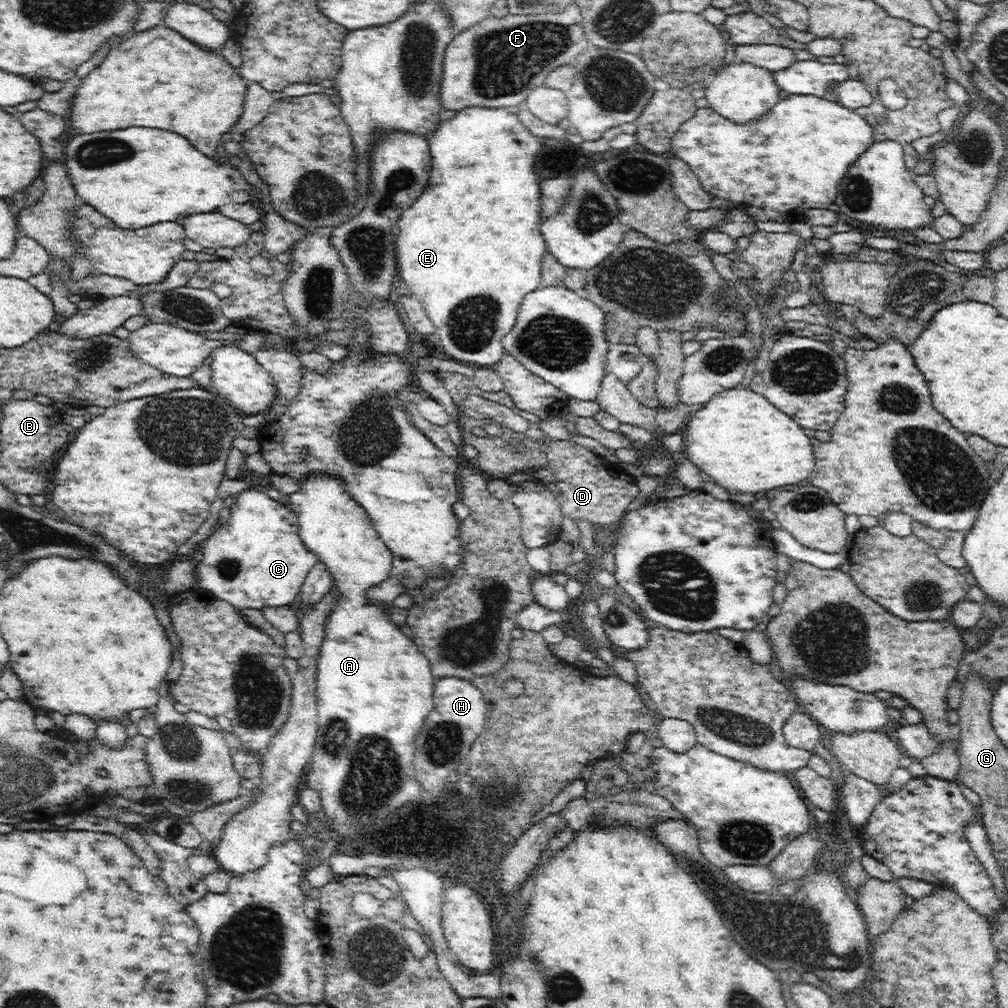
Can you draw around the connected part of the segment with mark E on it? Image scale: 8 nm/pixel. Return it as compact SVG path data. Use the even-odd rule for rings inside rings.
M504 107L464 108L424 137L433 160L432 170L428 188L398 219L398 274L410 288L407 292L420 298L436 327L433 342L438 352L475 367L493 368L504 354L501 340L515 326L523 298L541 287L541 266L547 248L541 233L542 182L534 164L541 142L522 123L515 109Z

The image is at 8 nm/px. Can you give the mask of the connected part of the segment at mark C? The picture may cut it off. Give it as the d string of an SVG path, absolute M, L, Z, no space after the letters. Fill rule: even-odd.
M246 489L241 493L238 493L234 496L236 501L231 505L230 517L228 520L217 526L211 533L211 535L201 544L201 551L204 555L204 558L200 562L197 562L196 574L197 579L199 580L199 590L210 593L219 599L225 600L230 603L234 608L242 610L243 608L257 608L262 607L281 607L284 605L295 605L294 598L301 593L302 586L304 585L305 579L309 570L316 566L316 563L319 561L318 558L314 555L314 552L311 552L304 544L302 538L299 534L299 522L296 517L296 513L291 509L290 506L286 503L278 503L272 498L268 497L264 492L256 491L255 489Z

